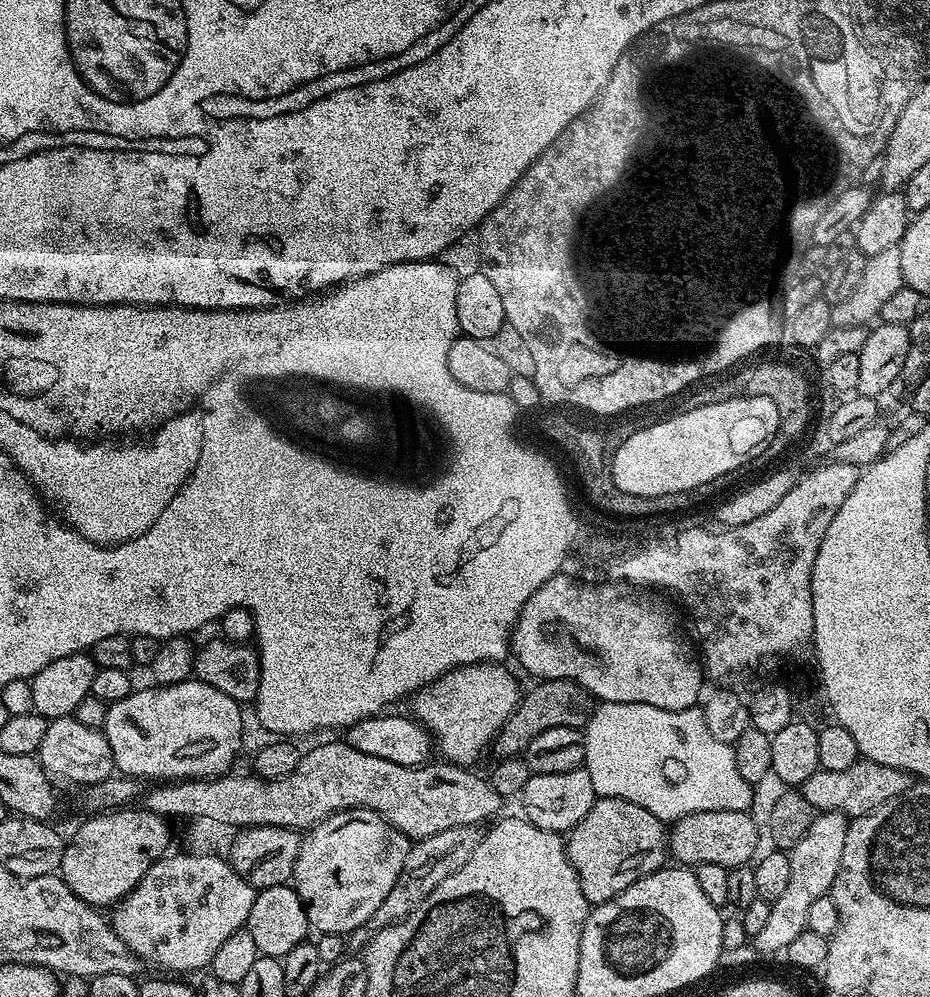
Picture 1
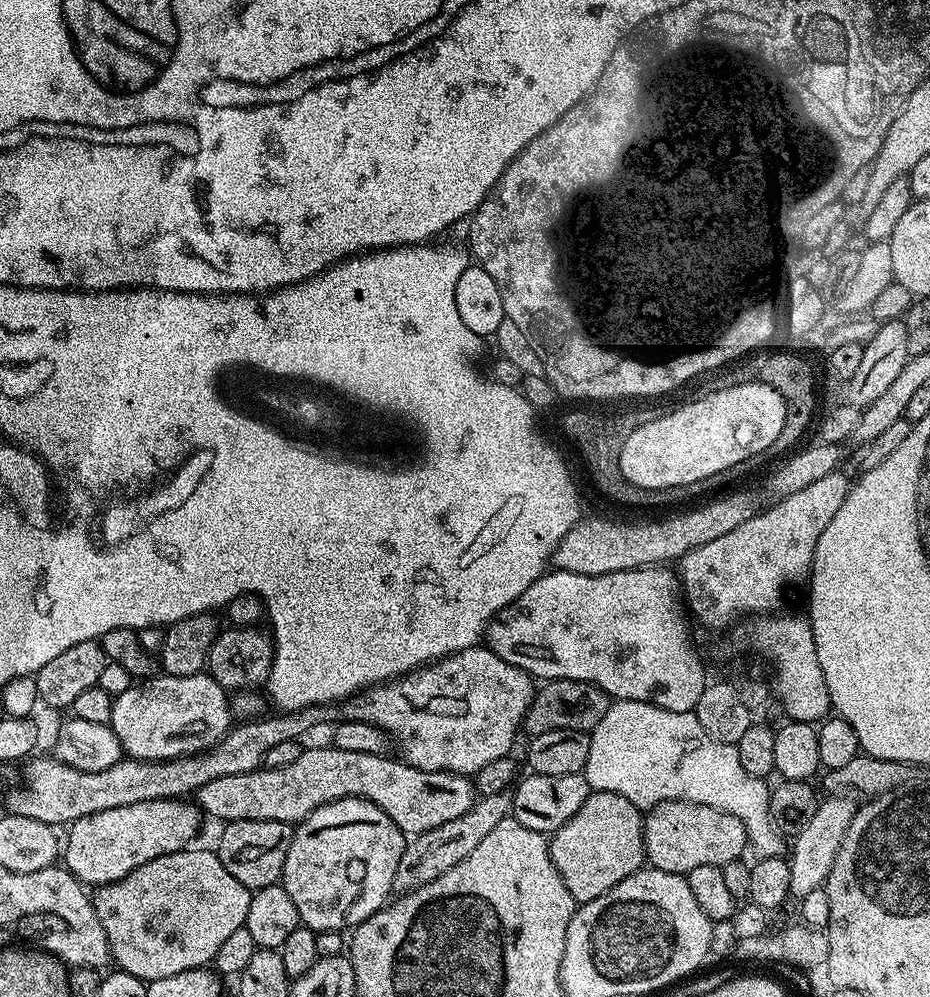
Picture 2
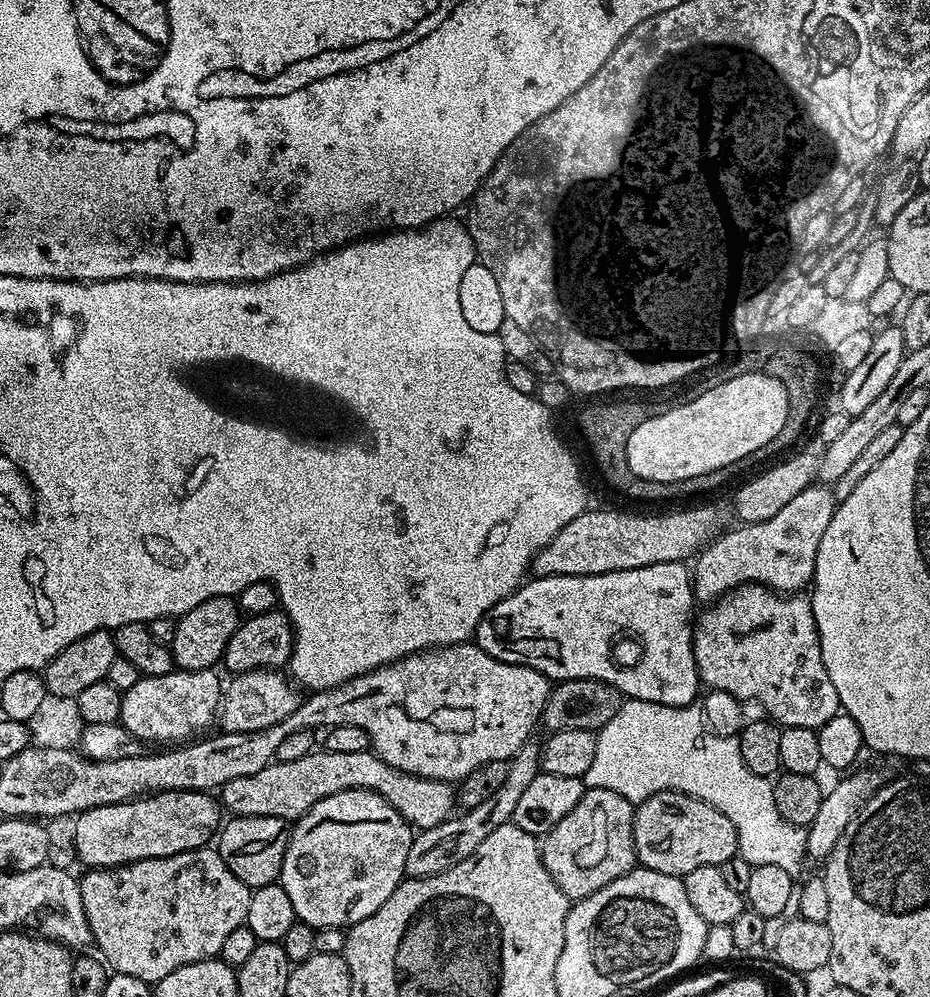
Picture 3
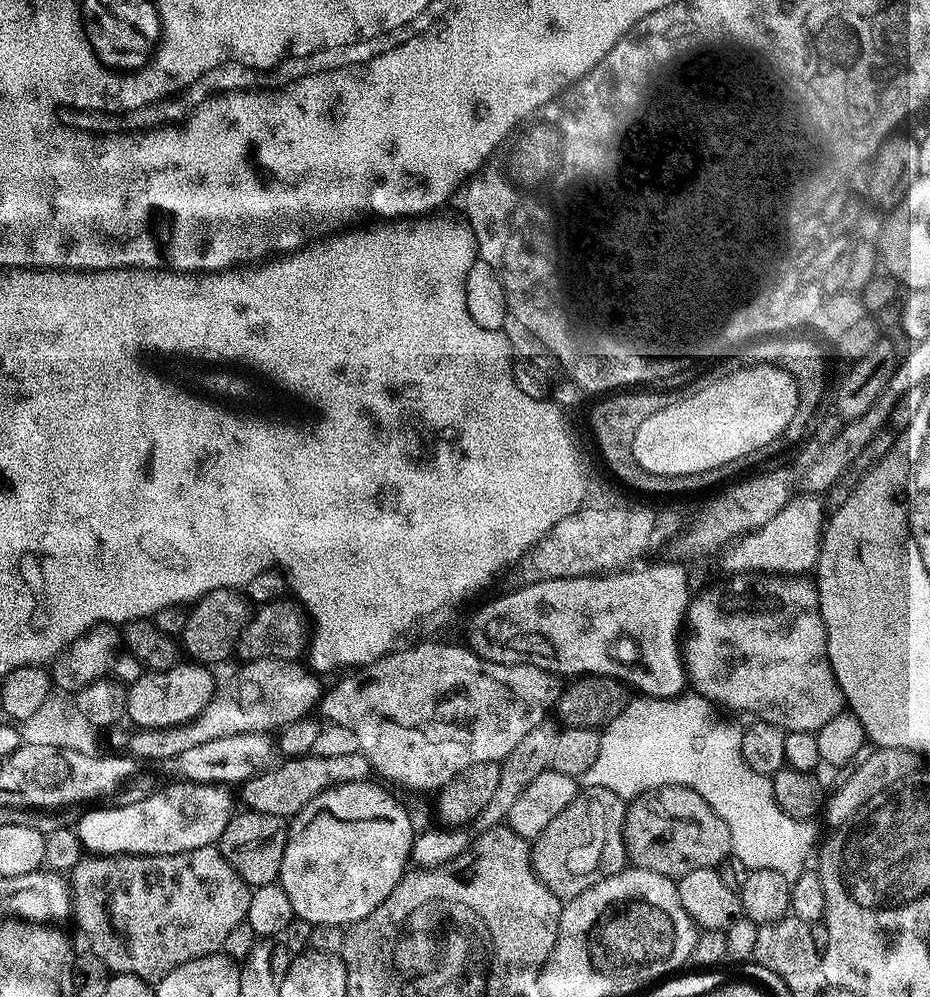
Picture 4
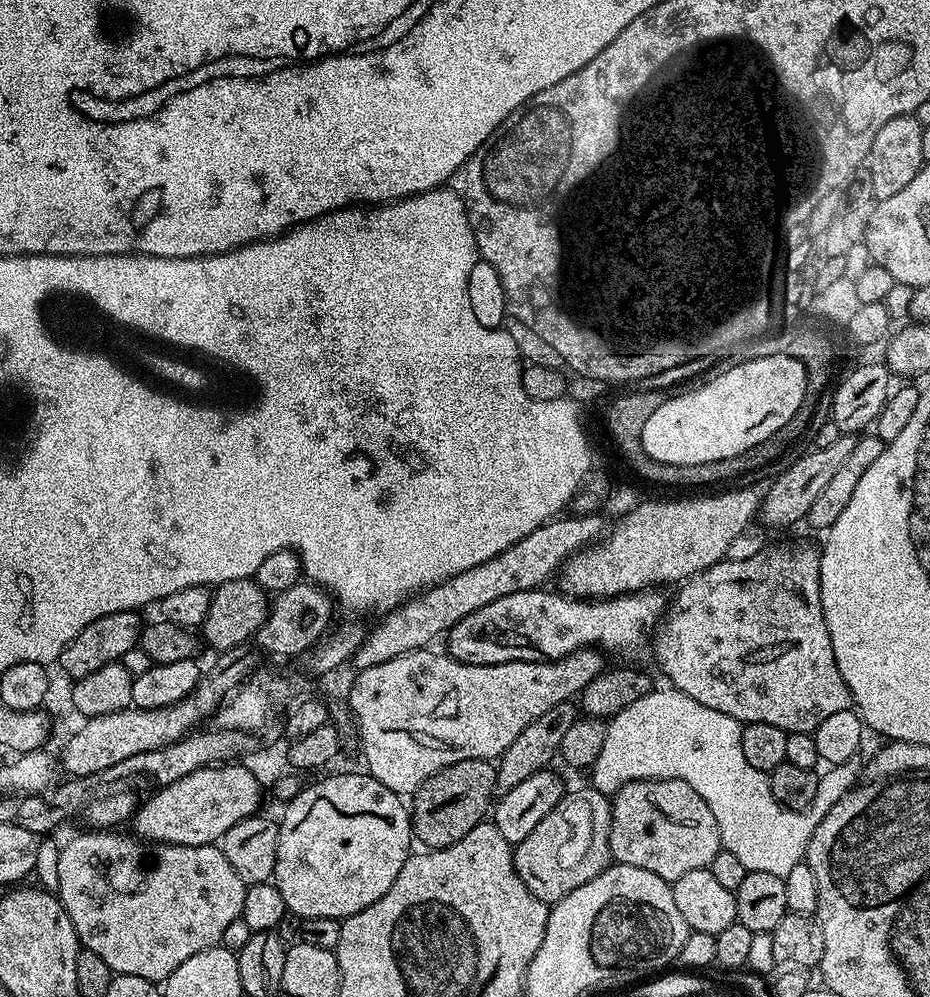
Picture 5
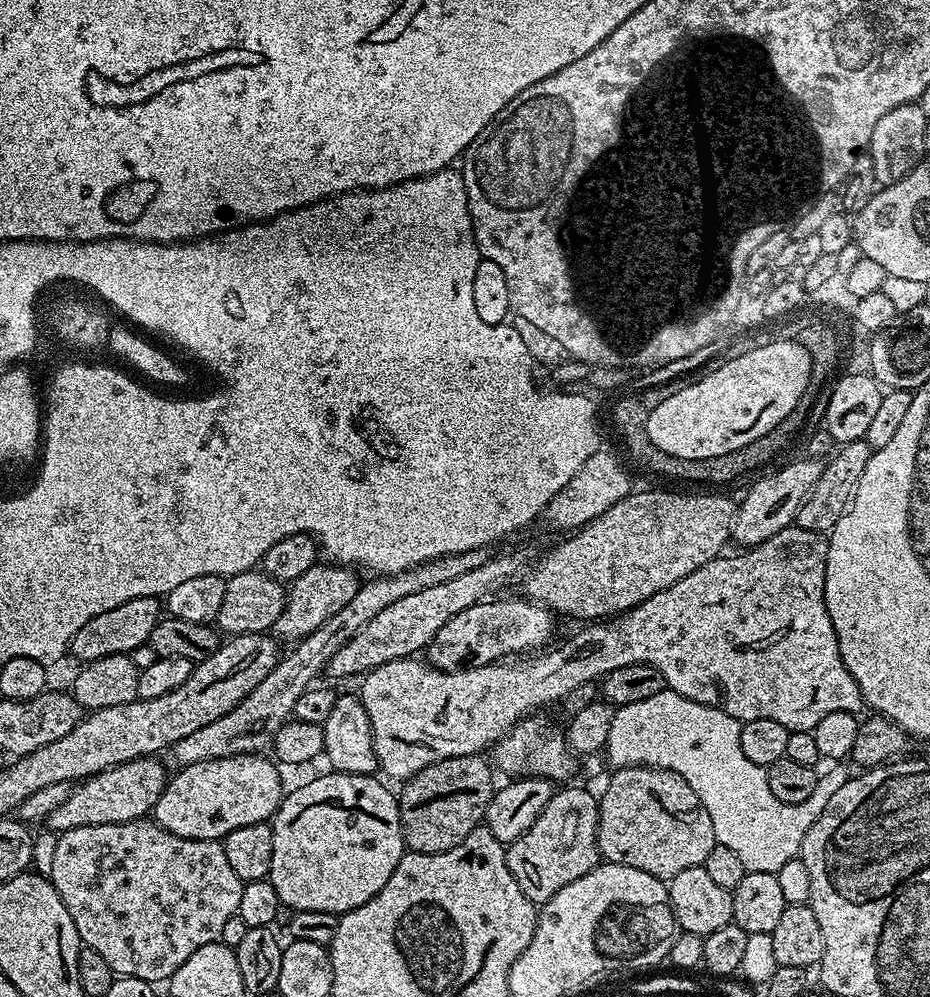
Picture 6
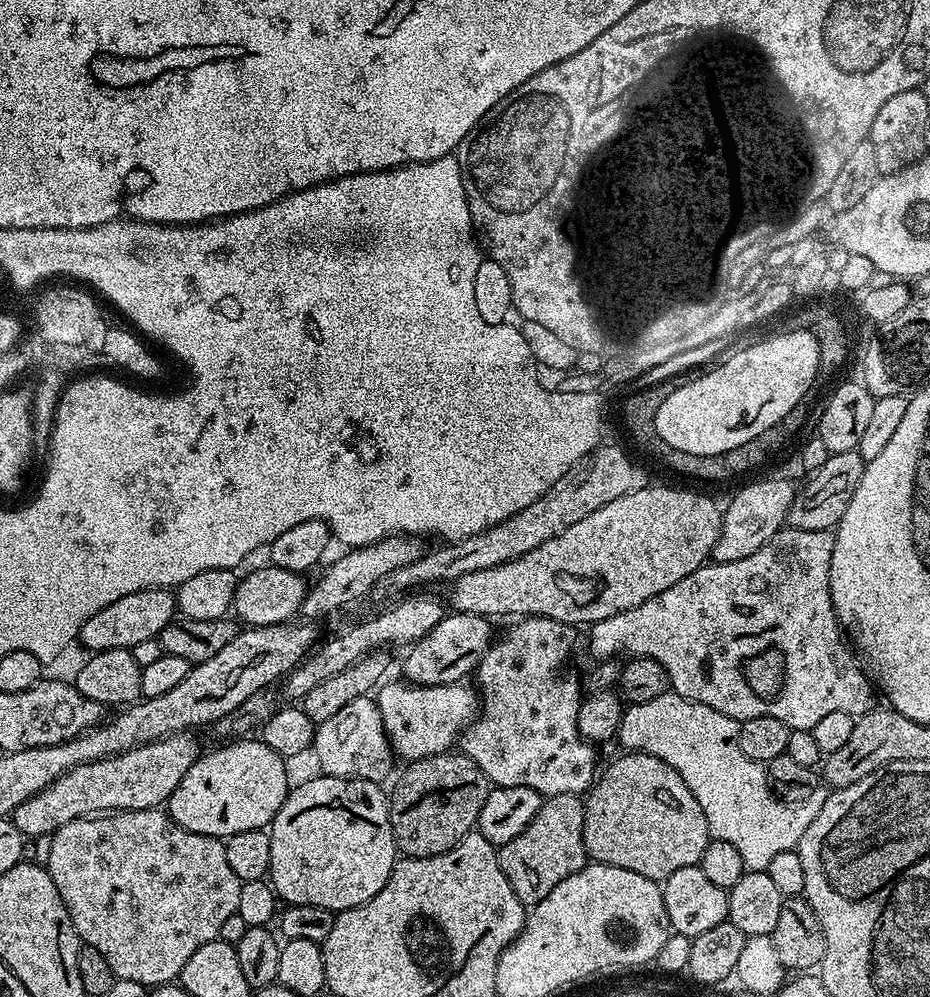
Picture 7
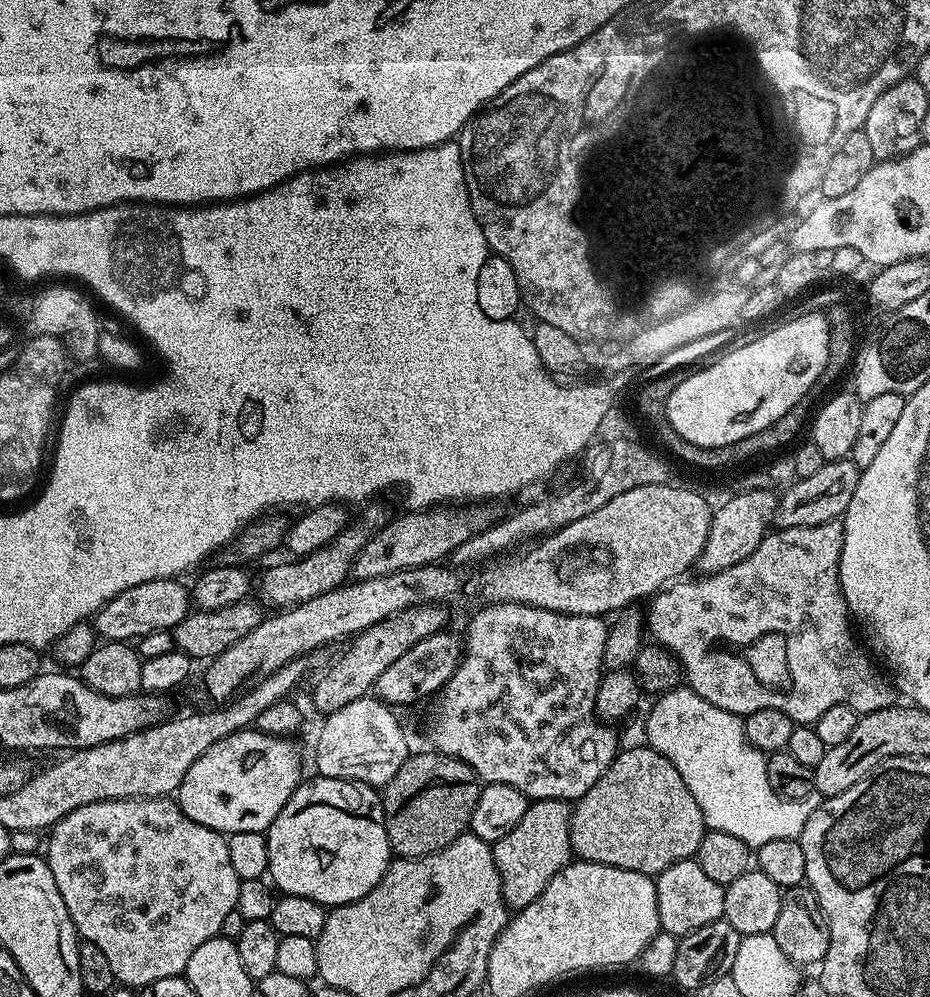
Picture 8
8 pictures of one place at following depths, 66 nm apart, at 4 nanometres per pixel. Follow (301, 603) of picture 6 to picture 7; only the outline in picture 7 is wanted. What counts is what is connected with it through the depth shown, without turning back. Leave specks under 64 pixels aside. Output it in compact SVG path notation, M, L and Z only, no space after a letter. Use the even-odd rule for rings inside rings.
M393 534L384 536L378 542L367 544L361 548L345 551L345 556L340 556L320 577L311 581L309 590L304 595L300 612L305 617L324 616L327 612L334 612L346 604L352 604L360 599L370 588L374 587L376 580L388 578L392 572L410 566L426 551L425 541L418 536L407 534Z

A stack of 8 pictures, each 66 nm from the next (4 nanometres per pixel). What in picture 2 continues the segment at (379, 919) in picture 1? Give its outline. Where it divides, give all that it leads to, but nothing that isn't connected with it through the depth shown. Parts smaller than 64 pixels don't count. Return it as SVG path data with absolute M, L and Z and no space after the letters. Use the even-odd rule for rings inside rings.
M509 793L486 796L477 801L466 815L413 837L405 845L402 859L398 862L393 889L400 894L413 892L453 869L474 852L475 846L478 846L498 823L509 817L511 809L512 797Z

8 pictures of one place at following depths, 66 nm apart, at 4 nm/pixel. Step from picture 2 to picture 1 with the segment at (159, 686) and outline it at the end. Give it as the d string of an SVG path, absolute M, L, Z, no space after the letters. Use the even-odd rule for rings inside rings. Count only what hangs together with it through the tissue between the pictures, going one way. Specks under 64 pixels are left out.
M195 678L151 687L137 687L122 702L108 705L102 731L110 742L115 771L140 782L179 782L225 775L244 740L241 701Z

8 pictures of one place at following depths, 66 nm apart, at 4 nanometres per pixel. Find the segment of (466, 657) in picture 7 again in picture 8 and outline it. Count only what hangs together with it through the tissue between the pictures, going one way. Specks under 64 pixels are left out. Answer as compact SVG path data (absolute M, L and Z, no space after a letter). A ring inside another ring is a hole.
M451 630L430 634L430 638L422 638L413 648L406 650L402 658L386 666L386 671L378 677L375 695L389 706L410 704L414 700L422 699L423 696L435 697L454 674L454 670L460 664L461 655L462 640L459 635L456 637Z

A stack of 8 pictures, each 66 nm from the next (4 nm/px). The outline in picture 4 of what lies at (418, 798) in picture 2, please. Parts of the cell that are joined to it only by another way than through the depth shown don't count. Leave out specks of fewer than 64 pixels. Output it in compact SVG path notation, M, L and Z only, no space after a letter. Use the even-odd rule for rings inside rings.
M359 750L354 754L346 754L343 758L322 758L309 754L288 758L280 763L284 764L277 768L269 767L244 781L239 792L241 791L240 796L244 799L245 809L291 818L298 814L298 810L302 810L302 806L306 806L306 802L310 802L310 798L322 794L322 790L346 782L366 780L370 776L369 762Z

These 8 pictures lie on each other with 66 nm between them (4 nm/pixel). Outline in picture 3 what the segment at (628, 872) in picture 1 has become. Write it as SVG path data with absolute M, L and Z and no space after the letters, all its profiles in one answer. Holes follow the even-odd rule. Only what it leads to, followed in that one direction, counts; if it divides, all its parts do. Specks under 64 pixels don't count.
M588 788L582 794L578 806L558 822L543 837L540 844L540 860L546 866L550 878L562 890L562 894L568 896L569 901L575 902L602 890L602 886L610 886L614 878L622 878L627 872L637 867L638 861L634 850L634 838L632 834L633 801L622 798L622 794L614 794L614 790L602 790L601 788Z

